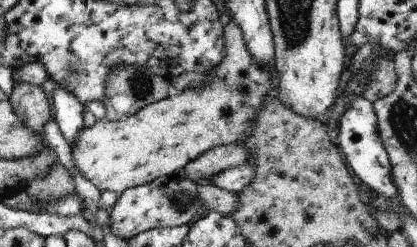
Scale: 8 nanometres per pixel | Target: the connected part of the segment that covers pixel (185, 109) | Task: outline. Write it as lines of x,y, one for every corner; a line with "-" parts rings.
234,20
223,27
226,53
223,60
210,72
211,82
200,90
184,90
180,93
171,92
163,100
143,107
137,114
119,120
104,118
97,120
92,127
83,127
78,132
75,144
71,145
71,156
75,169
100,191
114,191
120,195
134,186
141,186
157,177
171,176
181,172
185,165
202,152
212,147
226,144
244,143
251,134
251,123
258,110
261,110
265,97
274,94
276,85
271,81
268,68
260,66
252,59
247,50
243,31

